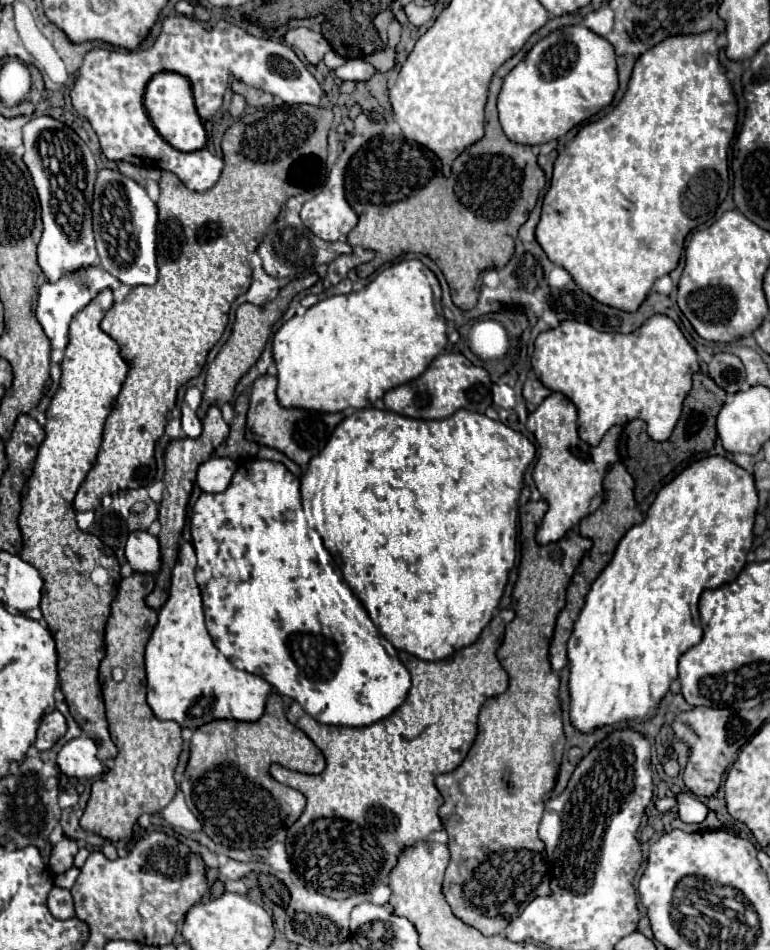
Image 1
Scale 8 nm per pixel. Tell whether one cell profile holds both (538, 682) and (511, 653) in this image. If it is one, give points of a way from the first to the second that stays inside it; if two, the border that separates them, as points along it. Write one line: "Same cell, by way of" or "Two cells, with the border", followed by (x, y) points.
Same cell, by way of (517, 674)

